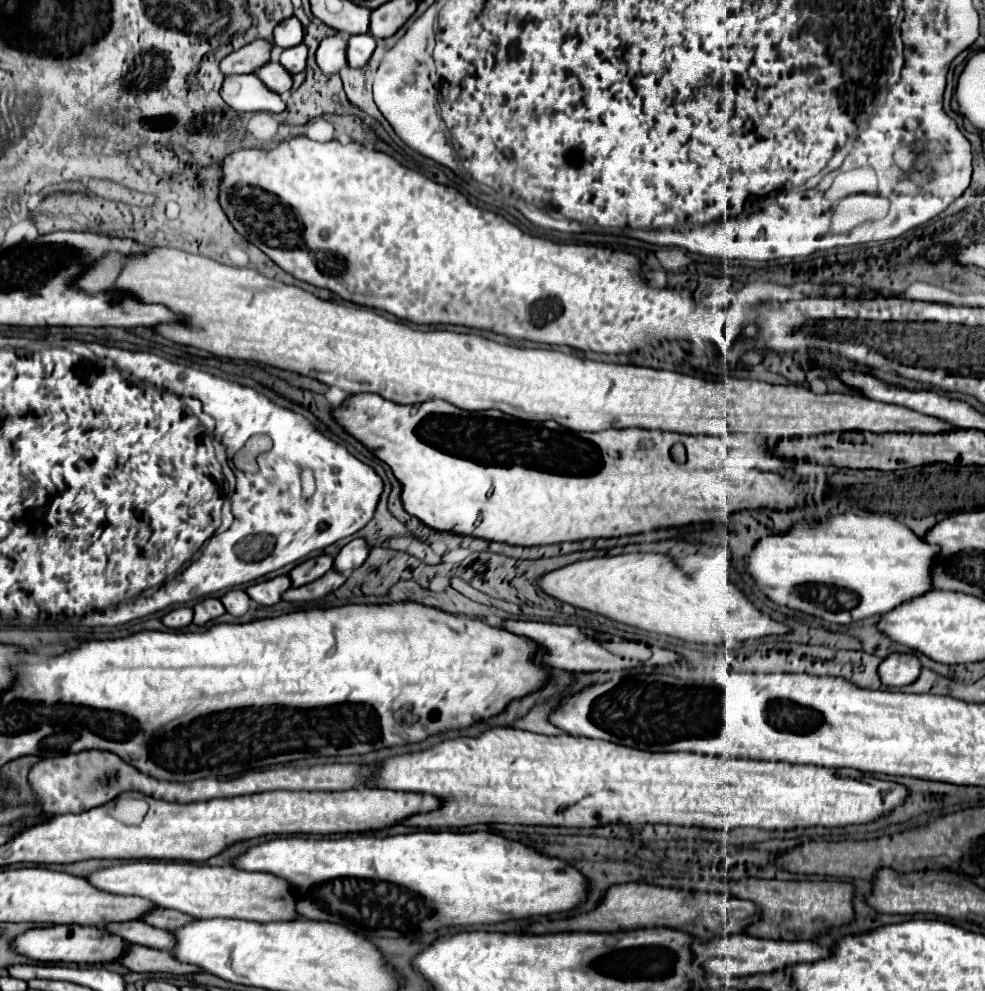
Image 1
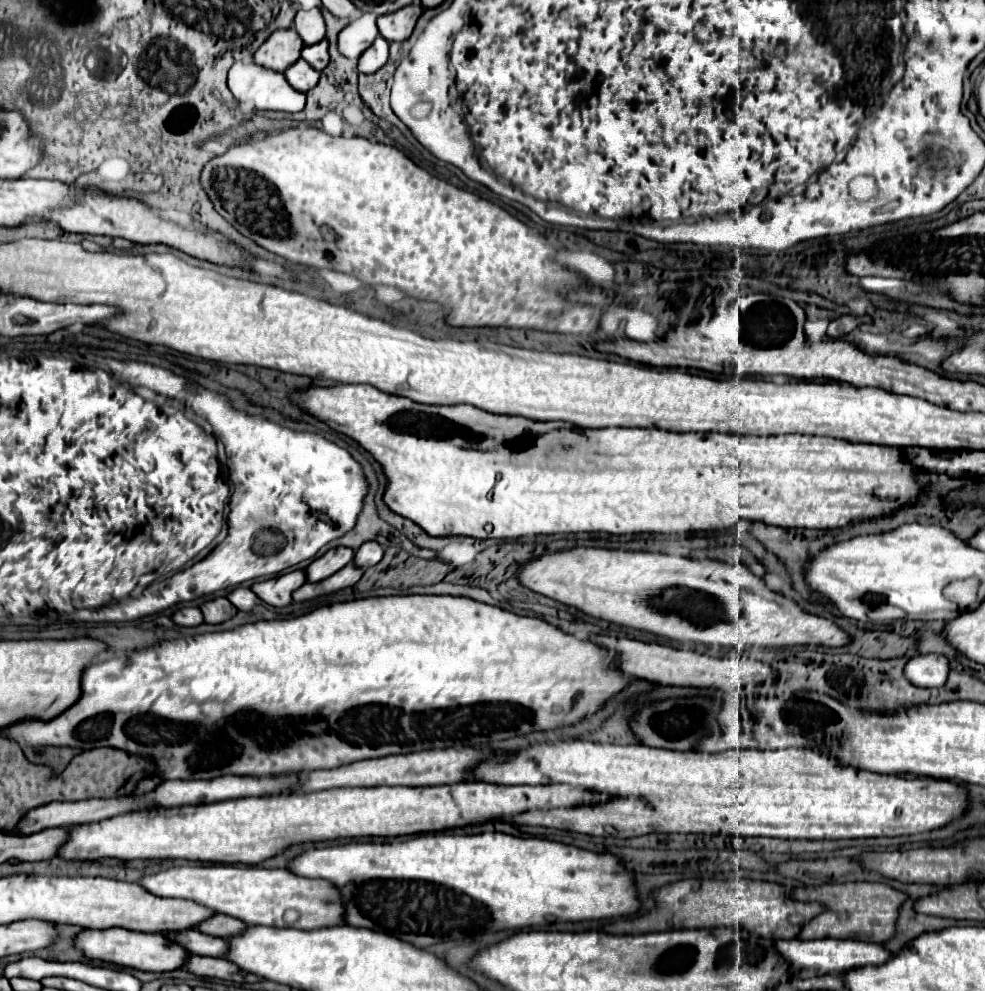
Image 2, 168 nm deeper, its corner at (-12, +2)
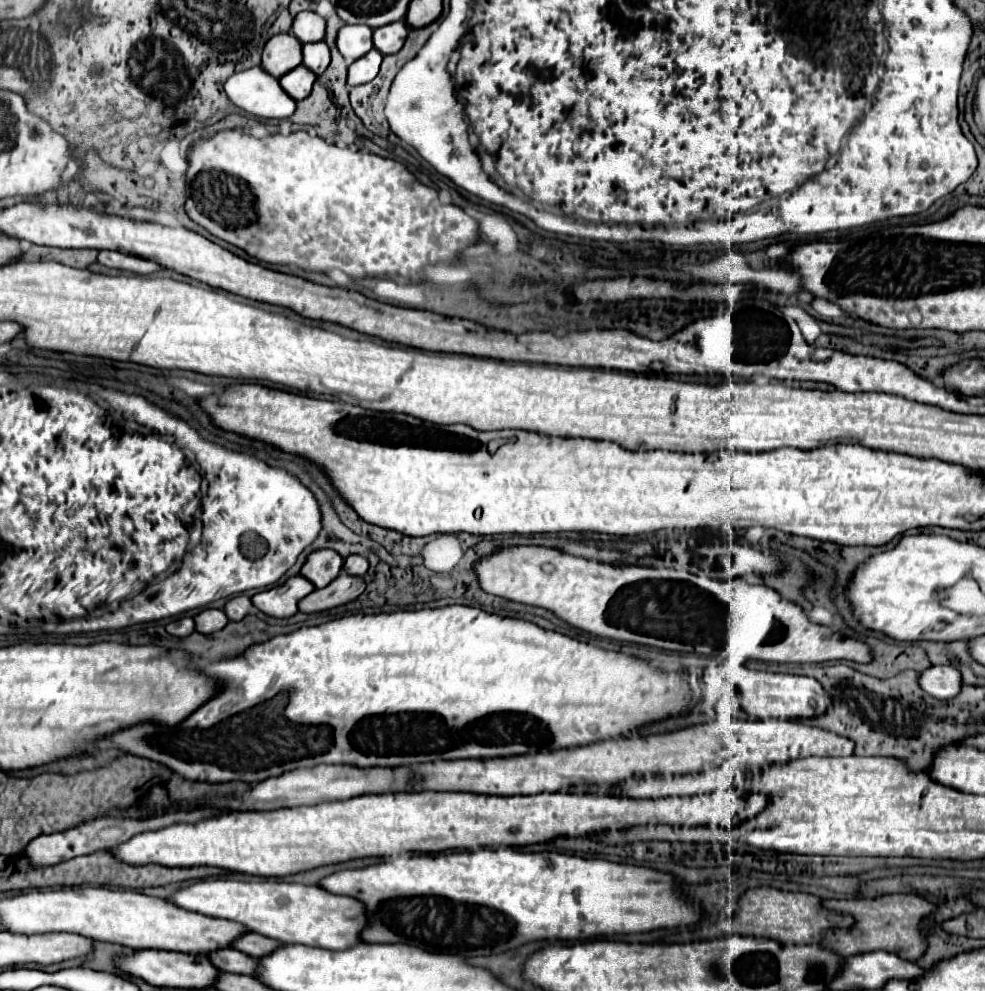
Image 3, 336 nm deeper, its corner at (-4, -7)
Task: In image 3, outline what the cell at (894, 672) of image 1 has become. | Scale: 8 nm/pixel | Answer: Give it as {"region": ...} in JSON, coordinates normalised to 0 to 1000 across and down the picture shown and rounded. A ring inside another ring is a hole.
{"region":[[[948,671],[934,679],[934,695],[950,705],[962,705],[975,697],[975,677],[962,671]]]}

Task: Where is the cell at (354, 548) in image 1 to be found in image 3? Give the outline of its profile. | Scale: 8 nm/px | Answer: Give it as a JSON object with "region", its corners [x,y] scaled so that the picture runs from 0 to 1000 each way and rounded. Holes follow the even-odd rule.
{"region":[[[357,560],[349,566],[349,576],[355,578],[355,580],[372,580],[374,576],[374,564],[368,562],[368,560]]]}

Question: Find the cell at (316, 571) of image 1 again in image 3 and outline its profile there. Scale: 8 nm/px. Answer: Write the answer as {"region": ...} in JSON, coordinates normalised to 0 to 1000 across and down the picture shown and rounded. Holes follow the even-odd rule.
{"region":[[[325,554],[313,560],[305,580],[309,580],[319,592],[331,592],[347,574],[347,562],[337,554]]]}

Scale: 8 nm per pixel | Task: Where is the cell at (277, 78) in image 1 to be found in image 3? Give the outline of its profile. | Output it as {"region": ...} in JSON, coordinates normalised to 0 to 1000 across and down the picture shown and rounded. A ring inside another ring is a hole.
{"region":[[[303,66],[301,70],[296,70],[288,78],[284,78],[284,86],[288,88],[288,92],[301,102],[307,102],[309,98],[313,98],[319,82],[321,82],[321,76],[315,74],[309,66]]]}

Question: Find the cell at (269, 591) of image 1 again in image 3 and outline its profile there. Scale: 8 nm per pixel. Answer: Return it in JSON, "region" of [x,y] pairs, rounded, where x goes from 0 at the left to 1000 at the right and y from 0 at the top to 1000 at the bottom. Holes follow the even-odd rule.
{"region":[[[307,580],[294,582],[288,590],[264,596],[256,602],[256,608],[274,623],[296,623],[303,617],[303,606],[319,596]]]}

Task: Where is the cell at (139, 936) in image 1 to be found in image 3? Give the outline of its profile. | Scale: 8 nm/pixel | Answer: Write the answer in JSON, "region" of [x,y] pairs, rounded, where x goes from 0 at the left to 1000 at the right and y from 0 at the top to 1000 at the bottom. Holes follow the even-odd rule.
{"region":[[[221,958],[215,962],[209,962],[209,966],[215,970],[215,974],[219,974],[221,980],[256,984],[260,978],[260,968],[252,966],[250,962],[244,962],[240,958]]]}

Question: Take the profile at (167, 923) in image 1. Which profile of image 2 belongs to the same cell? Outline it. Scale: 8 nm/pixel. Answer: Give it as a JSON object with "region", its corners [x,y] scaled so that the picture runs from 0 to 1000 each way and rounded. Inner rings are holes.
{"region":[[[221,922],[221,924],[215,924],[211,930],[205,930],[201,934],[201,938],[209,940],[209,942],[217,942],[217,945],[223,945],[223,947],[234,947],[234,945],[240,945],[244,940],[248,940],[252,934],[242,928],[242,926],[234,926],[234,924],[227,924],[227,922]]]}

